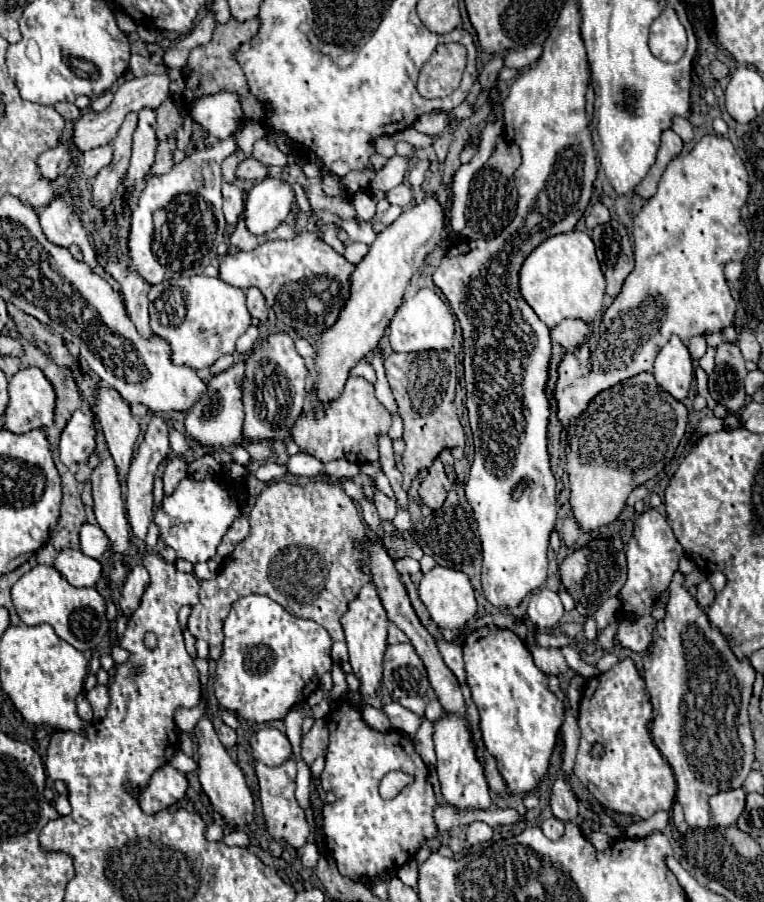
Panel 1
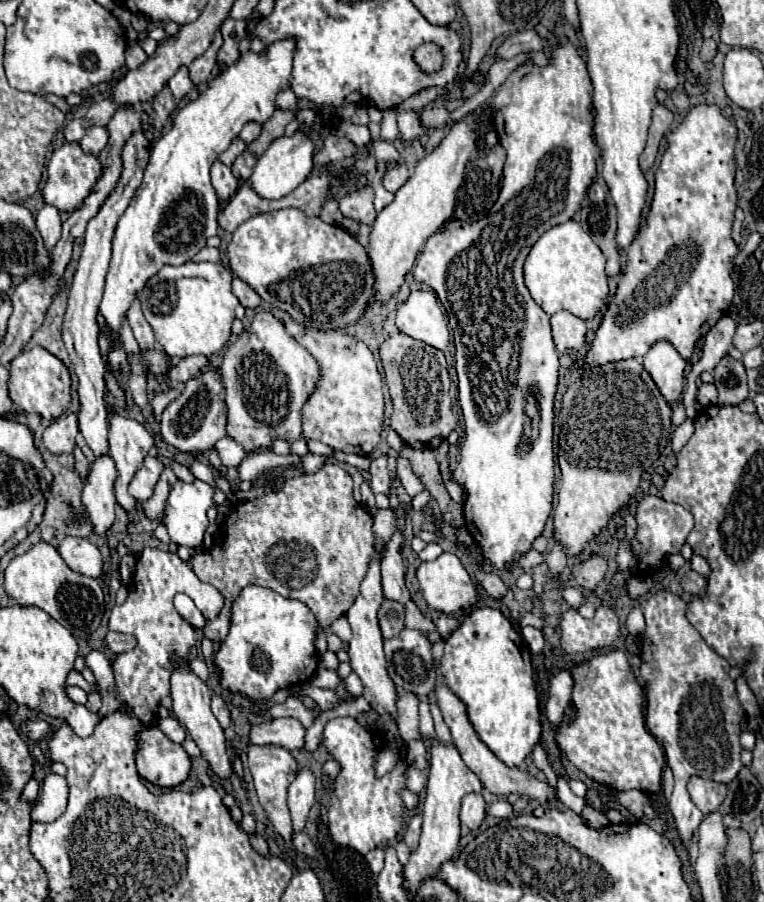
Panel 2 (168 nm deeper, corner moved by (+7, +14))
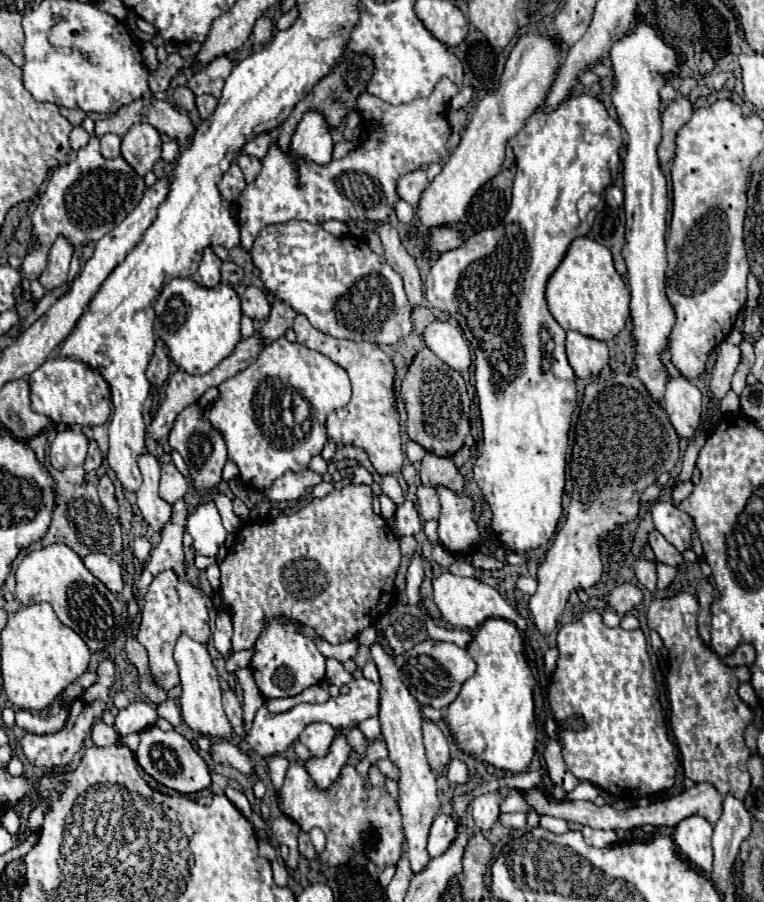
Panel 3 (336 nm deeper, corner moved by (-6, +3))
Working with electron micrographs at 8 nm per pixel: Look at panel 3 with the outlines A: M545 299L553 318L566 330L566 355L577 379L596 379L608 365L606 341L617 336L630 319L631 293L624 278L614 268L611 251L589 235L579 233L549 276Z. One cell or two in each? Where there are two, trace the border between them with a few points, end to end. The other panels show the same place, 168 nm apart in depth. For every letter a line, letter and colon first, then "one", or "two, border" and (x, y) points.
A: two, border (566, 331), (575, 329), (605, 341)

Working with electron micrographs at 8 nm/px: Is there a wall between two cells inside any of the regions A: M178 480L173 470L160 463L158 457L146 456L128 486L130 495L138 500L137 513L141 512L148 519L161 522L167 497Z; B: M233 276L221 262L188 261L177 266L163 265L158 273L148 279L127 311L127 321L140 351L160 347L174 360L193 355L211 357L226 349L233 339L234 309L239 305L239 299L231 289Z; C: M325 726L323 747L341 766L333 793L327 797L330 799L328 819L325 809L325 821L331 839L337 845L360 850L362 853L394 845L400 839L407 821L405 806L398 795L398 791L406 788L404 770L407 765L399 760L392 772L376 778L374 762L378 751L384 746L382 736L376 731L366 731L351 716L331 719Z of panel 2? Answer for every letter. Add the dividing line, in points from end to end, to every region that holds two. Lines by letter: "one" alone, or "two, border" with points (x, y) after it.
A: two, border (165, 467), (159, 474), (153, 492), (141, 505), (141, 511)
B: two, border (138, 296), (140, 309), (153, 332), (154, 340), (158, 346)
C: one

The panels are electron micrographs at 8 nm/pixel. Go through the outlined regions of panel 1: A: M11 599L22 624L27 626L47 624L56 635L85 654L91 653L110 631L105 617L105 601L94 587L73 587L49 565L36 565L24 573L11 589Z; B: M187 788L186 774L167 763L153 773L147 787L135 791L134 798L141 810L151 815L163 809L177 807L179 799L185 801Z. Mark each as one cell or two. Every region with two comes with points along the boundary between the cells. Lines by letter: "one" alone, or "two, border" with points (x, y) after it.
A: one
B: one

